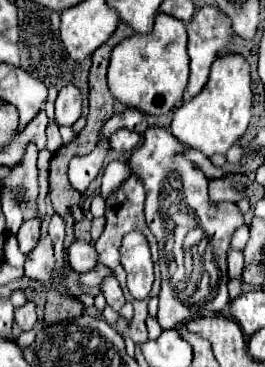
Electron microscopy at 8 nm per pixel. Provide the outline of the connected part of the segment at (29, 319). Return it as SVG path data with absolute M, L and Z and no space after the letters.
M28 302L26 306L18 308L16 310L16 324L26 332L26 330L32 330L34 324L36 324L38 316L36 316L36 306L32 302Z

